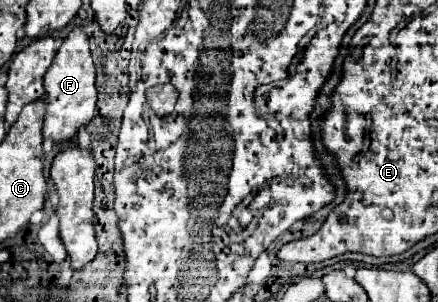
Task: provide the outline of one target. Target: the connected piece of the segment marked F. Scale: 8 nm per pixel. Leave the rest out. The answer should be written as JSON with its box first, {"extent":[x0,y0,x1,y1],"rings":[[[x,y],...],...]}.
{"extent":[42,26,96,142],"rings":[[[74,26],[72,32],[64,38],[60,50],[56,52],[52,66],[44,74],[44,88],[46,88],[46,96],[48,96],[44,128],[42,128],[44,138],[50,136],[54,142],[72,140],[74,134],[78,132],[78,128],[92,120],[94,110],[96,110],[94,80],[96,80],[96,70],[94,70],[94,62],[92,62],[88,36],[84,34],[82,26]]]}

